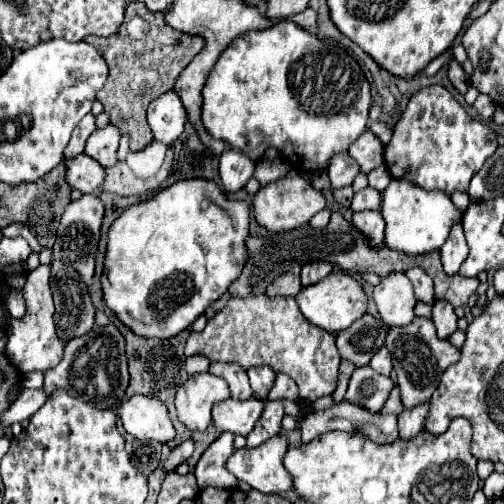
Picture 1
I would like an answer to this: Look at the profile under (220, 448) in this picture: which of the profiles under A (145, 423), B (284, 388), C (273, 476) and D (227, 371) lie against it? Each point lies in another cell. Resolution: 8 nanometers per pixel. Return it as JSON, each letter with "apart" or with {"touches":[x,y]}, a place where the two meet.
{"A":"apart","B":"apart","C":{"touches":[227,467]},"D":"apart"}

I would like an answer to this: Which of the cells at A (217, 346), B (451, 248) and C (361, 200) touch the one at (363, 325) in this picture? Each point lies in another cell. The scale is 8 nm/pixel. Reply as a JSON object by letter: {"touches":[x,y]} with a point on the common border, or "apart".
{"A":{"touches":[337,347]},"B":"apart","C":"apart"}

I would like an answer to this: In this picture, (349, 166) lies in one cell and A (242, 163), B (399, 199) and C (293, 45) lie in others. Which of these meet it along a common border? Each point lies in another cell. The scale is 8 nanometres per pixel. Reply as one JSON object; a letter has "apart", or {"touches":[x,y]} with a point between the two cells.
{"A":"apart","B":"apart","C":{"touches":[334,156]}}

